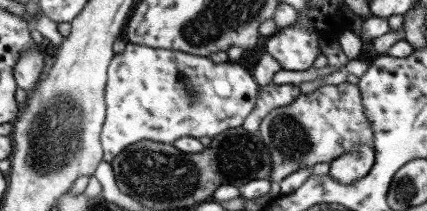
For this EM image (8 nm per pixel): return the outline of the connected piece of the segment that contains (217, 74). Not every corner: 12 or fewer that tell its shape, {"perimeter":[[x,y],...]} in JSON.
{"perimeter":[[127,42],[106,75],[108,162],[240,127],[245,66]]}

